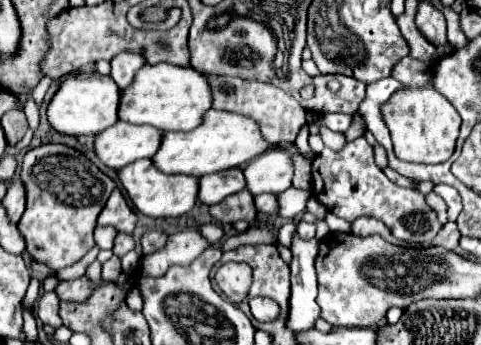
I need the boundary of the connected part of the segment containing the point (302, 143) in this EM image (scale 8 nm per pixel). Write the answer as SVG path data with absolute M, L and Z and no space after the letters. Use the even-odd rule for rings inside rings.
M308 125L302 126L300 132L295 140L295 144L298 147L299 151L303 153L305 157L308 159L313 160L315 154L312 152L309 144L308 144L308 136L309 136L309 129Z

